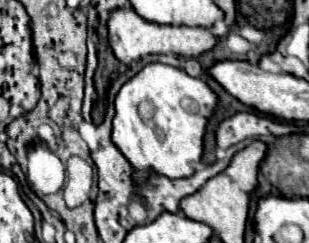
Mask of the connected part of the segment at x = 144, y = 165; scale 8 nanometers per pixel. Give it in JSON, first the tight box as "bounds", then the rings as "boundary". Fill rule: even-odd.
{"bounds":[111,62,217,186],"boundary":[[[151,62],[129,78],[115,96],[111,140],[131,164],[133,182],[143,186],[151,174],[161,174],[169,180],[193,176],[195,164],[203,154],[207,118],[213,114],[215,104],[217,96],[203,80],[193,78],[175,66]],[[145,100],[153,100],[151,122],[143,122],[139,116],[139,106]]]}

